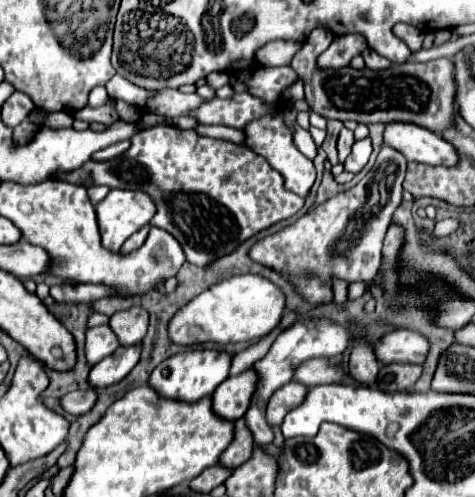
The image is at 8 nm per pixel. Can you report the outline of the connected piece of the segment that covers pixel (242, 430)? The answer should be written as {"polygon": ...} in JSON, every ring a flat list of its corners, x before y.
{"polygon":[[244,418,236,420,236,434,232,444,226,448,226,452,220,458,220,464,226,468,238,468,252,456,252,446,254,446,254,436,250,434,250,428,246,426]]}

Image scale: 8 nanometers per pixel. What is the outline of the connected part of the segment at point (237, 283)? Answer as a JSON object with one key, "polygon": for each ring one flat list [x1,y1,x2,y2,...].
{"polygon":[[238,274,212,284,208,290,188,302,168,326,170,338,176,344,202,342,250,342,270,334,282,320,286,306,284,292,260,274]]}

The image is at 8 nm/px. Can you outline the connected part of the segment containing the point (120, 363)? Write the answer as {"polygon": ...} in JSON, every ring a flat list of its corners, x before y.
{"polygon":[[134,344,130,348,120,346,114,354,92,366,90,372,90,384,94,388,104,388,118,384,122,378,128,376,128,372,138,364,142,352,142,344]]}

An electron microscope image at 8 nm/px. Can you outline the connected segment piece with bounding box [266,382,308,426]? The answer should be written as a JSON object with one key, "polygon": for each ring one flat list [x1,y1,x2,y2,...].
{"polygon":[[288,382,286,386,282,386,282,388,278,388,274,394,272,394,272,398,270,398,270,402,268,402,268,414,266,414,266,418,268,418,268,422,272,424,272,426,280,426,282,424,282,420,284,420,284,416,290,412,290,410,294,410,296,406,300,406,302,404,302,398,306,398,306,386,302,386,302,384,298,384,298,382]]}

